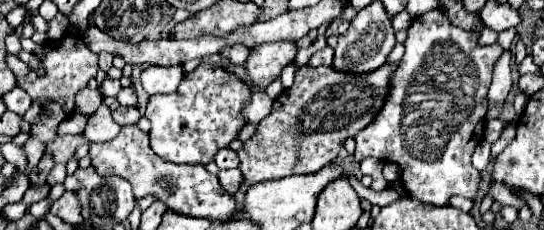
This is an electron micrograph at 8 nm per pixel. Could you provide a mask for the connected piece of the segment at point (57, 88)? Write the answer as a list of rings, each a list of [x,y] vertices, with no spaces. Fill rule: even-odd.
[[[64,36],[62,40],[58,40],[54,44],[58,44],[58,46],[50,46],[50,52],[40,56],[40,62],[42,62],[42,66],[46,70],[46,76],[38,78],[30,70],[30,74],[26,78],[18,78],[18,86],[22,86],[34,100],[40,100],[42,110],[50,112],[48,118],[38,116],[38,120],[32,126],[32,138],[40,138],[40,140],[48,142],[46,152],[54,154],[54,162],[68,162],[70,156],[74,154],[74,150],[78,146],[86,144],[86,138],[82,134],[78,134],[78,136],[58,136],[56,128],[68,116],[68,110],[72,110],[74,94],[84,88],[86,80],[96,76],[96,72],[98,72],[98,56],[92,50],[88,50],[88,46],[82,42],[82,38],[76,38],[76,36]]]

